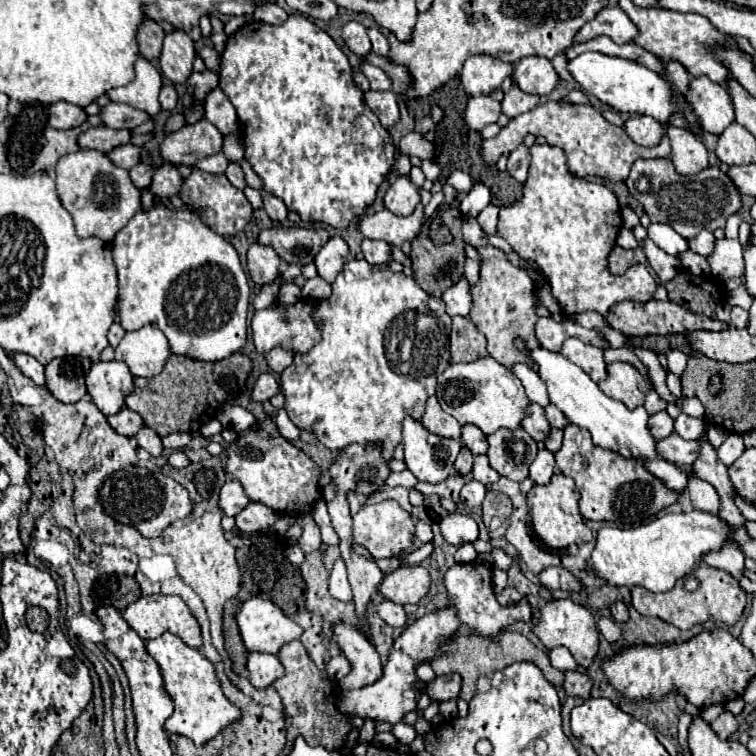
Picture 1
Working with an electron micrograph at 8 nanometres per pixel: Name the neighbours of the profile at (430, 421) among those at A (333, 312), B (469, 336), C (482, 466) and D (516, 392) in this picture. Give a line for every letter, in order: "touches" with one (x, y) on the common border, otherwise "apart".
A: touches (425, 404)
B: apart
C: apart
D: touches (446, 411)

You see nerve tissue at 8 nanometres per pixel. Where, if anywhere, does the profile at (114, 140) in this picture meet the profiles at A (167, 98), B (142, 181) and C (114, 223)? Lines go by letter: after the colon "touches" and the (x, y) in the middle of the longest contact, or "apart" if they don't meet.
A: apart
B: apart
C: touches (94, 149)

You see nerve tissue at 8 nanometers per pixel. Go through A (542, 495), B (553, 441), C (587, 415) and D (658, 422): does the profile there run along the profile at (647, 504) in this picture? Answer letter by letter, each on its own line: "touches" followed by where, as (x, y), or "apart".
A: touches (578, 490)
B: touches (561, 443)
C: touches (626, 457)
D: apart

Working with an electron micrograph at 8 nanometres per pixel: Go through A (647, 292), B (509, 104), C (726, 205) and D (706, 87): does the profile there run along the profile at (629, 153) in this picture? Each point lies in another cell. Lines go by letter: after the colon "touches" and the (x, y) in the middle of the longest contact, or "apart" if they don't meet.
A: touches (566, 162)
B: touches (525, 111)
C: touches (644, 158)
D: apart

